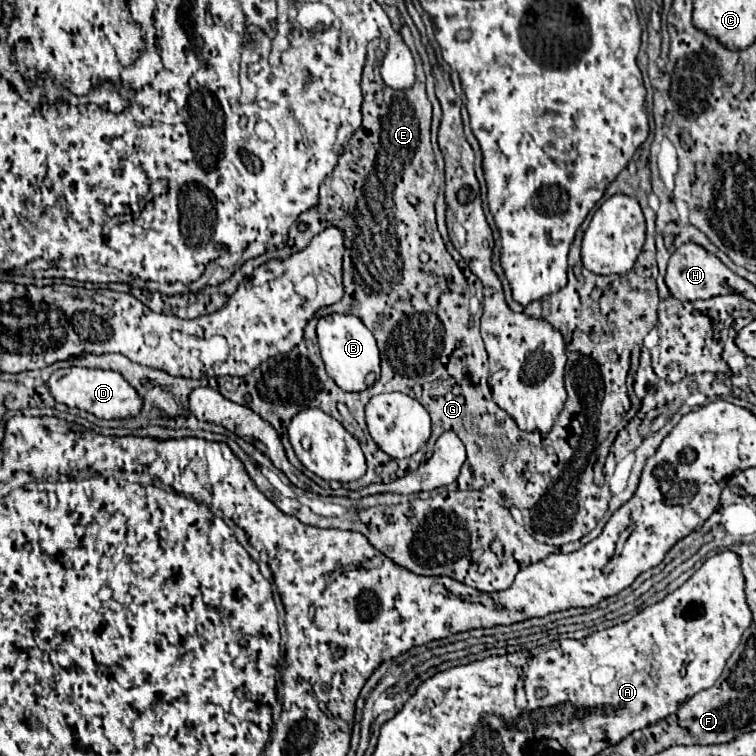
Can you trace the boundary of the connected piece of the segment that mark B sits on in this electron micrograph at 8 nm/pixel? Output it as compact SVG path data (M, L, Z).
M329 314L317 322L317 344L325 362L327 374L345 392L361 392L367 388L365 378L369 372L379 372L379 350L373 332L353 314Z

